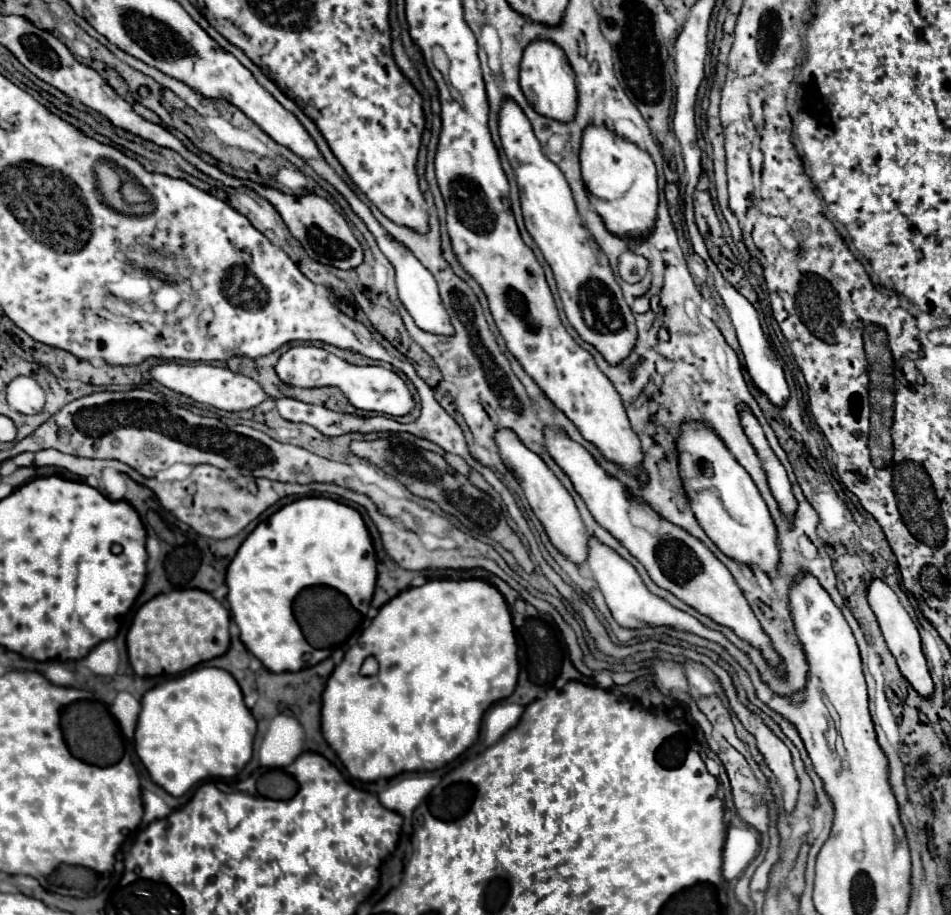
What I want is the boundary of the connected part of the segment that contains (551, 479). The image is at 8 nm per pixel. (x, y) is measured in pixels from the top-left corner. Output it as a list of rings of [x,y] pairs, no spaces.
[[[497,429],[495,431],[495,443],[499,447],[499,455],[503,459],[503,463],[511,469],[511,473],[517,477],[533,513],[541,519],[541,523],[545,525],[545,531],[549,533],[553,545],[565,555],[569,557],[573,563],[577,563],[579,567],[585,565],[587,561],[587,529],[579,517],[579,511],[575,507],[573,497],[569,495],[569,491],[561,485],[561,481],[555,477],[555,473],[547,467],[547,463],[533,453],[531,449],[527,449],[523,445],[523,441],[517,437],[515,431],[511,429]]]

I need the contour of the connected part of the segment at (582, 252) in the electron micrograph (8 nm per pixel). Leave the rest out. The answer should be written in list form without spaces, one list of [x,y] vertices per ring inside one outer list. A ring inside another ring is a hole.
[[[511,97],[503,99],[499,111],[499,135],[519,185],[525,227],[555,275],[569,323],[577,329],[581,339],[599,349],[611,365],[619,363],[631,353],[631,347],[635,347],[637,329],[633,313],[623,299],[607,255],[581,223],[565,175],[553,161],[545,157],[541,143],[533,135],[527,115]]]

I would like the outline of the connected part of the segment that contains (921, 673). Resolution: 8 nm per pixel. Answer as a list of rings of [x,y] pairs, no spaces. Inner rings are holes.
[[[871,579],[867,583],[867,601],[879,621],[881,633],[889,645],[889,651],[893,653],[893,657],[897,659],[897,665],[901,669],[901,673],[907,677],[907,681],[915,687],[915,691],[923,697],[929,697],[933,693],[933,681],[929,677],[929,669],[921,651],[921,639],[919,639],[919,631],[913,623],[913,619],[909,617],[909,613],[903,609],[903,605],[899,603],[897,595],[893,593],[893,589],[883,581],[883,579]]]

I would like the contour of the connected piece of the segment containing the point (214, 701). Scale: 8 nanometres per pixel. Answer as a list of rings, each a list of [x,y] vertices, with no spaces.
[[[195,667],[179,677],[163,681],[149,689],[141,699],[141,715],[135,731],[135,749],[151,779],[173,797],[181,797],[193,785],[207,777],[235,777],[253,755],[253,737],[257,723],[243,703],[243,693],[235,677],[217,667]]]

